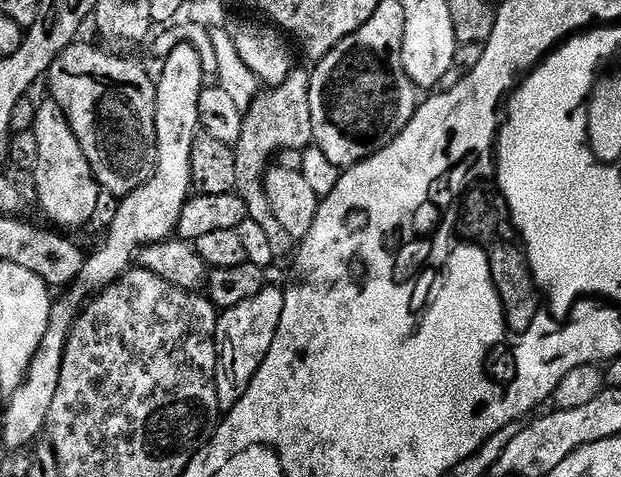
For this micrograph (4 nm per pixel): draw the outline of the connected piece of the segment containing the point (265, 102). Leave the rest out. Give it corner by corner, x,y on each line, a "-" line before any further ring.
301,66
294,67
282,84
274,84
258,91
251,106
244,109
241,133
235,145
238,169
264,170
270,167
272,160
269,159
276,152
285,152
288,148
304,150
313,144
313,123
309,101
310,75
308,67
306,69

